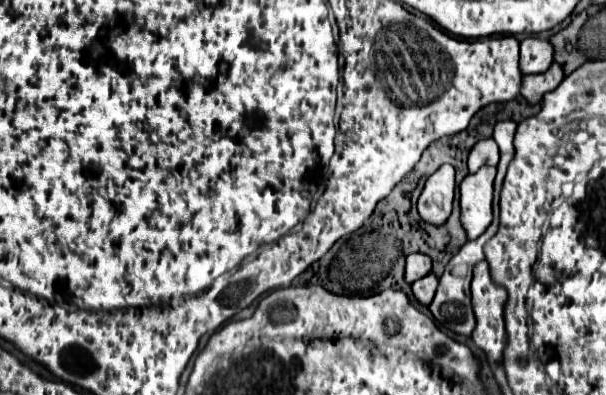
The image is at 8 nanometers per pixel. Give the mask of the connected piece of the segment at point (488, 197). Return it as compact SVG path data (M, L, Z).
M481 166L479 172L469 174L459 190L461 190L461 222L467 230L469 240L479 238L493 220L491 204L493 204L493 180L497 168Z

